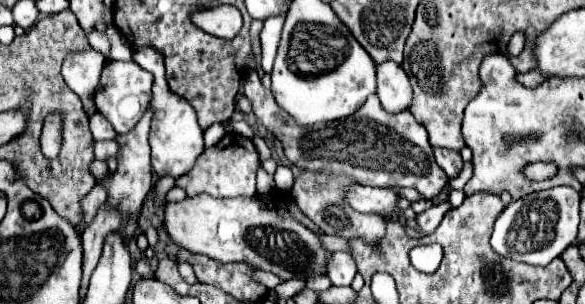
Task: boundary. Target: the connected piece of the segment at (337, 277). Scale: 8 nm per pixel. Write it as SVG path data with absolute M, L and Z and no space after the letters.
M344 251L332 253L332 257L328 261L328 273L326 275L330 277L332 285L350 285L354 275L356 275L354 259Z

